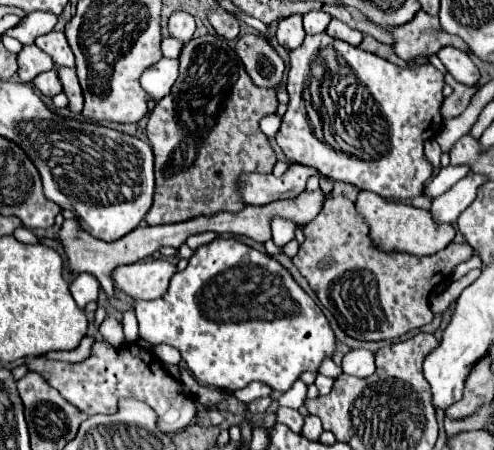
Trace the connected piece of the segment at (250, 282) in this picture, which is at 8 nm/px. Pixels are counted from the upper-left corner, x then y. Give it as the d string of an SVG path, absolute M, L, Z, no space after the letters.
M219 237L203 245L189 259L185 271L175 275L173 295L153 301L135 299L139 337L149 345L167 343L179 349L193 377L223 391L243 389L253 381L285 393L303 371L317 371L321 361L335 351L335 335L321 307L293 281L289 271L273 257L247 247L233 237Z

